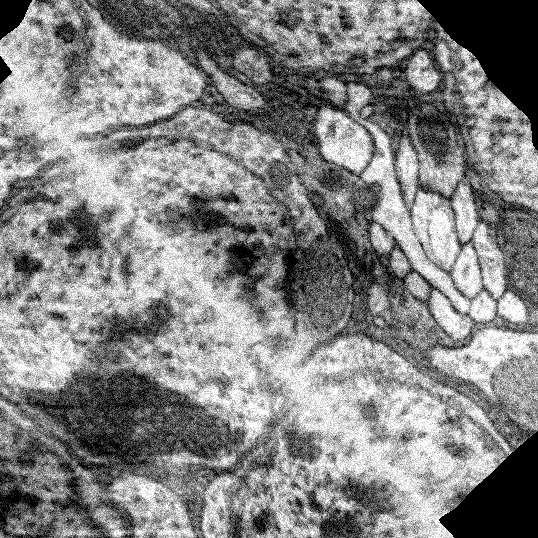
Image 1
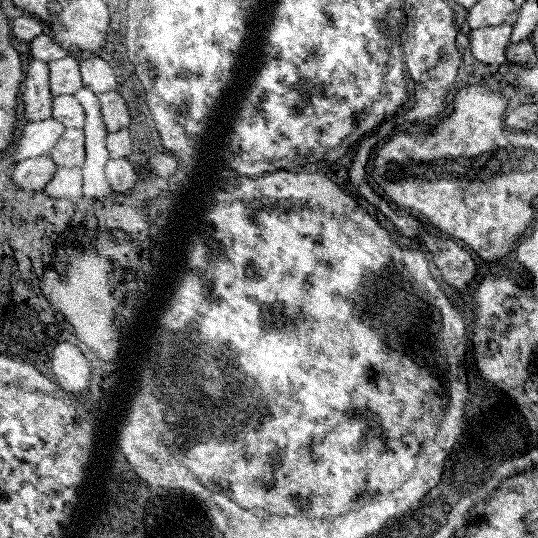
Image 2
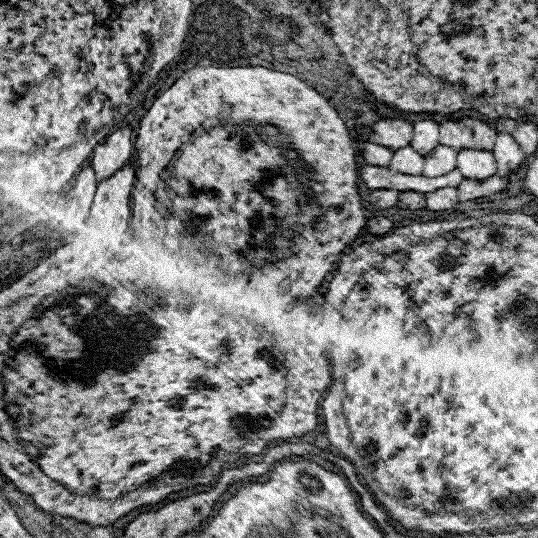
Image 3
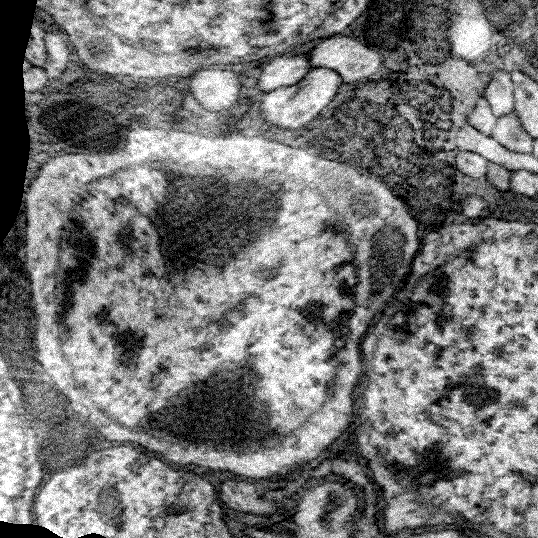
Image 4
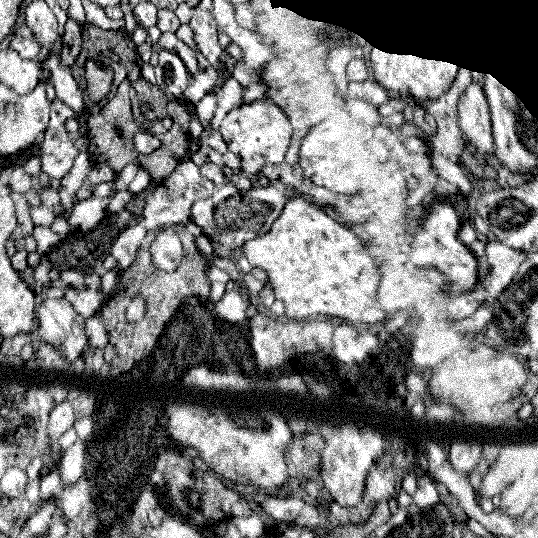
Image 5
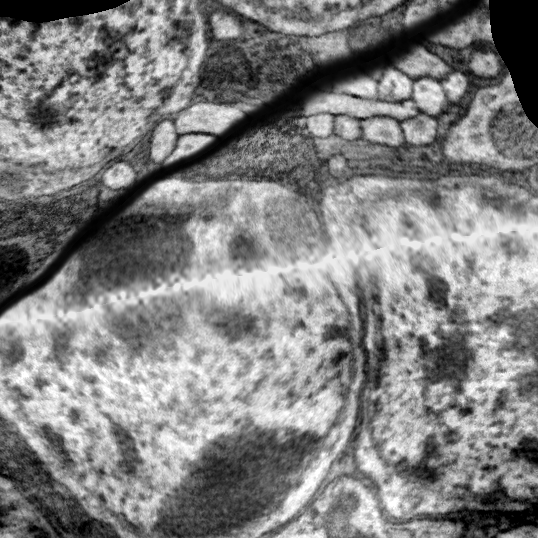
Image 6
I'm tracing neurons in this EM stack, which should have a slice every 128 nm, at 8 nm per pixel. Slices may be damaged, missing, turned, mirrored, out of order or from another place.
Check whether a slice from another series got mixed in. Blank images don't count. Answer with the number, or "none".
5

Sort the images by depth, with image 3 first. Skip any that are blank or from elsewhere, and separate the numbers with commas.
3, 2, 4, 6, 1

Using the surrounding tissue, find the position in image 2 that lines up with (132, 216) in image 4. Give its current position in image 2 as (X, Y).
(247, 462)

